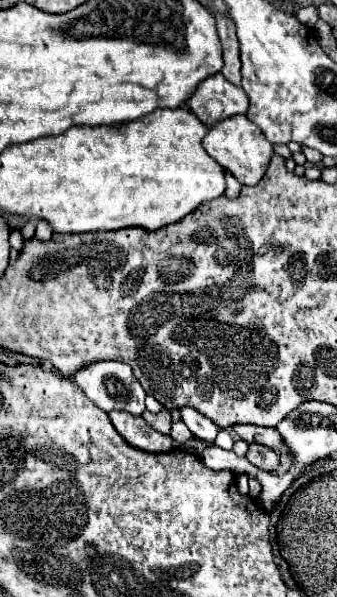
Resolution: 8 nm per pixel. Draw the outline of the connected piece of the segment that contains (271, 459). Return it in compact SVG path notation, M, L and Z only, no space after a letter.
M251 443L249 445L249 451L247 451L247 459L259 467L259 469L265 469L265 471L275 471L279 467L279 453L269 449L269 447L261 447L259 443Z

